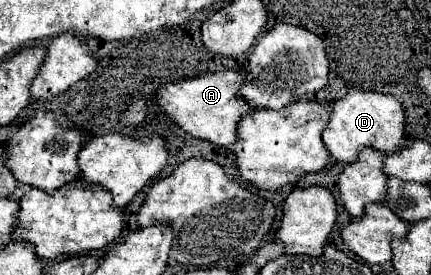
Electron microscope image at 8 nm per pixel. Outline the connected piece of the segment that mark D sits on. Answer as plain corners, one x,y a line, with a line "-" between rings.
351,91
345,99
337,99
331,107
331,117
323,131
323,143
329,155
343,163
353,163
363,147
373,147
381,153
395,153
405,141
401,103
375,91

